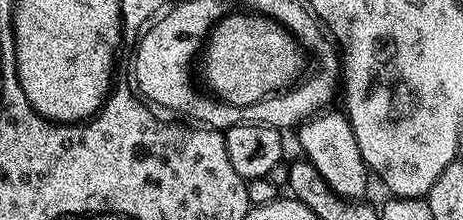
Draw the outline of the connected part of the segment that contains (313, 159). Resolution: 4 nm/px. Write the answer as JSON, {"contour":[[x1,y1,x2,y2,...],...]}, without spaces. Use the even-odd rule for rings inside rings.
{"contour":[[320,111,298,126,297,134,299,133,299,145,303,148,302,156,338,197,366,198,369,170,361,159,353,129,342,112,331,112]]}

